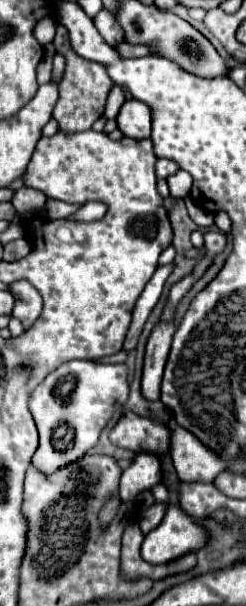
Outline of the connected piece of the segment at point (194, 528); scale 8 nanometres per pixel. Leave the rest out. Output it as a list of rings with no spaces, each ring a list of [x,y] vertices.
[[[163,484],[153,486],[151,494],[155,498],[155,502],[165,504],[165,516],[163,516],[163,522],[145,536],[145,540],[141,544],[141,556],[143,556],[143,560],[149,562],[149,564],[153,564],[153,566],[159,566],[159,564],[167,564],[171,560],[177,560],[177,558],[181,558],[181,556],[185,556],[189,552],[201,550],[207,544],[207,538],[209,538],[205,526],[201,526],[199,522],[195,522],[181,508],[173,506],[171,500],[169,500],[169,492],[167,492],[167,488]]]

